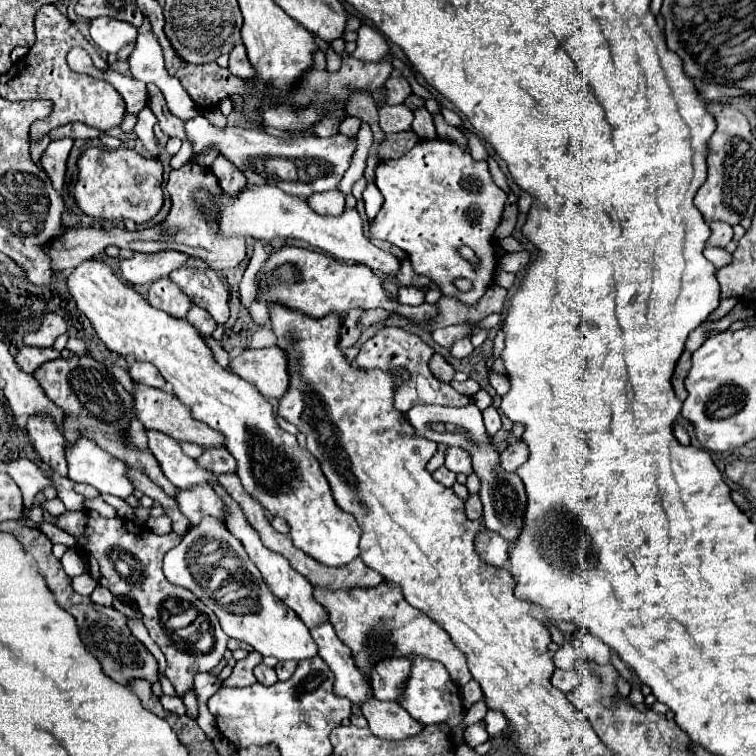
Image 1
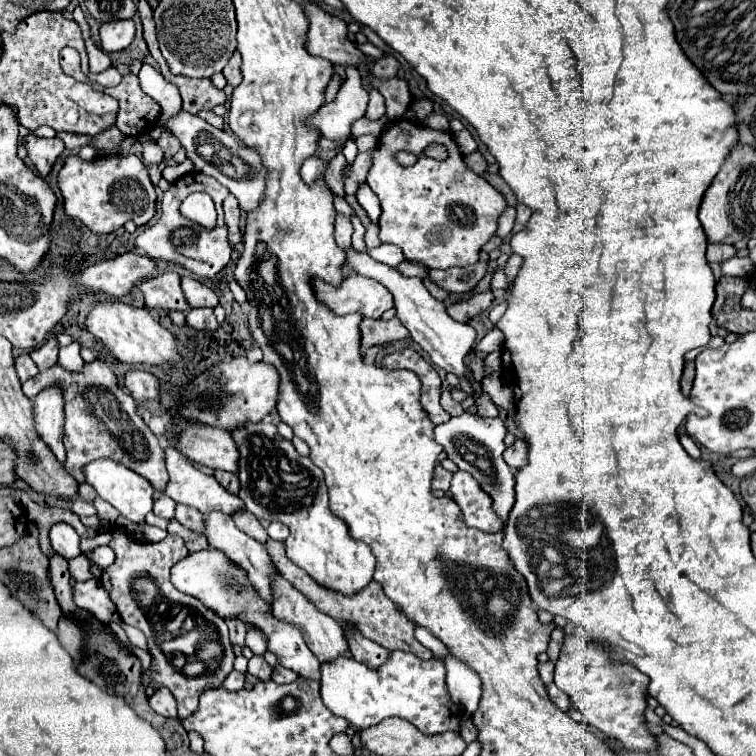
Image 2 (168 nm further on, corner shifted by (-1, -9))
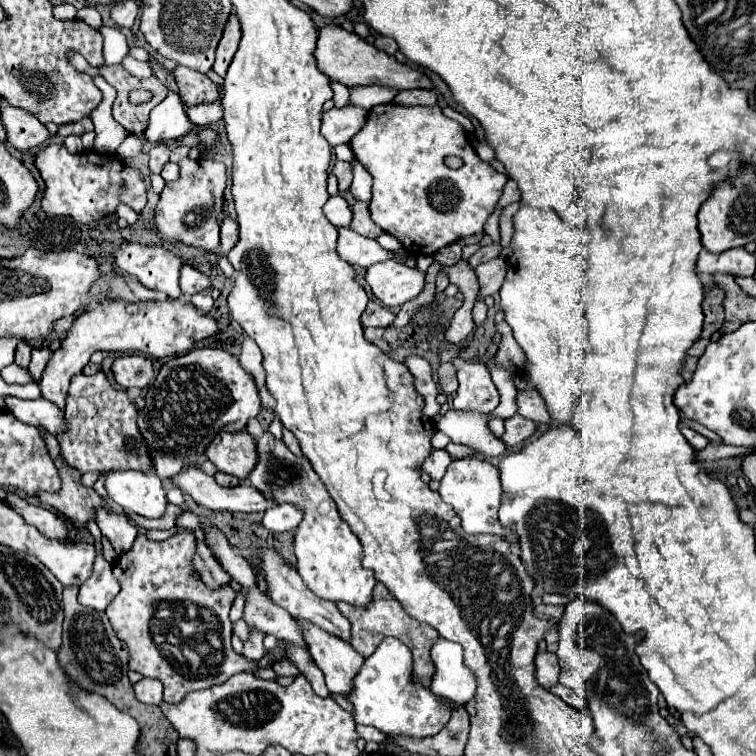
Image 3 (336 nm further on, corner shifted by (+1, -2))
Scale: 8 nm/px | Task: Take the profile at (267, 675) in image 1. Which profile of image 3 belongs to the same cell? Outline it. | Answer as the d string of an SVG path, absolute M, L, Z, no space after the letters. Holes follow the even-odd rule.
M251 631L251 637L245 641L243 645L243 657L251 659L251 661L257 661L265 655L265 649L263 649L263 633L259 631Z

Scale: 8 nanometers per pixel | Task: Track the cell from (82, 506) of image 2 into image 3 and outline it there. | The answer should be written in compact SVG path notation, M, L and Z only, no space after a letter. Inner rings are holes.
M95 509L95 521L101 533L111 541L115 551L127 553L131 549L137 535L137 527L125 517L123 511Z

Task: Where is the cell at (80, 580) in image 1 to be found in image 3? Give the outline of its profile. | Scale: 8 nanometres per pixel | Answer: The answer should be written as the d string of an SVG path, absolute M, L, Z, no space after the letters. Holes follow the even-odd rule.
M87 521L87 529L95 537L97 543L97 557L93 563L91 577L79 587L79 603L85 607L91 607L95 611L105 611L107 605L115 599L119 593L119 583L111 573L111 563L107 563L101 555L101 531L95 521Z

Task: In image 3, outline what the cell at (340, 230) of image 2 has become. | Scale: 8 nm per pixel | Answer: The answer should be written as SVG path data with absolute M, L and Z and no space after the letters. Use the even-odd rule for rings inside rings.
M339 227L337 253L341 259L351 263L353 267L369 267L377 261L393 259L393 253L383 249L375 239L367 239L359 233L353 233L349 227Z

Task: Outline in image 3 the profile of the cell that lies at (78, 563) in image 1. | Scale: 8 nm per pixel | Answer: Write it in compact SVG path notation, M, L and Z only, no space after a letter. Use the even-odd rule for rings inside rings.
M15 493L7 495L7 497L5 497L5 503L7 503L11 509L15 509L29 525L37 527L47 539L57 539L57 541L69 539L69 529L67 529L65 521L63 521L57 513L53 513L53 511L49 511L49 509L45 509L45 507L31 505L31 503L27 503L25 499L21 499L21 497L15 495Z

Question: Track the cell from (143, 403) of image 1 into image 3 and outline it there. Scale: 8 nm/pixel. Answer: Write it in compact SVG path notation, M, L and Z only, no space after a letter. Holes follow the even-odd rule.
M221 431L213 443L205 449L205 455L211 463L217 465L219 471L245 479L257 463L255 439L247 431L225 433Z

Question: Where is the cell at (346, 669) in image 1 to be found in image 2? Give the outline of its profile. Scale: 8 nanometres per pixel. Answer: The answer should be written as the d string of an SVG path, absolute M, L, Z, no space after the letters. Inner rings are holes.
M393 650L385 664L367 668L351 658L337 658L321 666L321 700L335 714L365 730L385 718L397 716L411 722L427 736L443 734L447 730L459 732L463 710L447 702L447 688L443 686L443 664L435 658L423 662L411 652Z

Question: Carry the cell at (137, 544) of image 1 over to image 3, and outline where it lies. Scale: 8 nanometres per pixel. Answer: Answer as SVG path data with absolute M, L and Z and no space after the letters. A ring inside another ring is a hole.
M191 531L175 533L165 541L149 541L145 533L139 533L133 551L127 551L119 557L119 565L113 567L113 575L121 585L121 591L107 607L107 617L121 641L129 647L129 669L137 671L145 677L159 679L165 687L163 701L167 703L181 703L187 693L201 691L211 685L227 681L231 675L241 671L253 671L253 661L237 655L231 646L233 634L232 622L229 618L231 603L235 599L233 587L219 587L209 589L203 581L191 575L193 571L193 553L195 553L195 537ZM185 603L193 603L197 607L205 607L217 615L221 623L221 637L223 641L223 661L213 667L207 675L197 675L197 679L181 679L173 667L169 667L169 659L161 655L159 647L153 641L153 623L173 623L177 617L185 613Z

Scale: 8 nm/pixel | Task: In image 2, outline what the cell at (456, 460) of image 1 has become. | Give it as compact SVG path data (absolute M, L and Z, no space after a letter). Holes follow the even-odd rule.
M455 472L451 482L451 498L461 508L461 520L481 532L501 532L503 520L493 510L493 500L481 490L477 480L469 472Z

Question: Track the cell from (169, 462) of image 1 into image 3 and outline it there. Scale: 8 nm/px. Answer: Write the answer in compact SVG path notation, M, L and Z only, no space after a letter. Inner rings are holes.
M197 465L185 467L181 475L169 479L175 487L187 493L197 505L203 505L213 511L241 511L241 513L255 513L273 507L259 491L249 485L237 487L221 487L211 475L201 471Z

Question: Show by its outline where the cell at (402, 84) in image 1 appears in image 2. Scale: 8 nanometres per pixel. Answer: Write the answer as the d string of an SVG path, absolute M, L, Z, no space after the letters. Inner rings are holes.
M371 90L371 100L369 100L369 106L367 106L365 118L369 118L369 120L381 120L383 116L385 116L383 96L377 90Z

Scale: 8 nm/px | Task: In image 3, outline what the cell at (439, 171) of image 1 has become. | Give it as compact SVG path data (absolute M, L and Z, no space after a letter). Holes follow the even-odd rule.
M387 103L373 107L367 115L365 127L351 139L351 151L373 177L373 199L369 203L369 209L375 225L379 225L385 233L397 237L413 255L435 255L439 249L463 237L483 233L485 221L493 213L503 193L503 185L507 183L505 175L497 173L489 163L477 157L461 125L445 117L439 105L403 107ZM447 155L461 157L463 165L459 169L449 169L443 163Z

